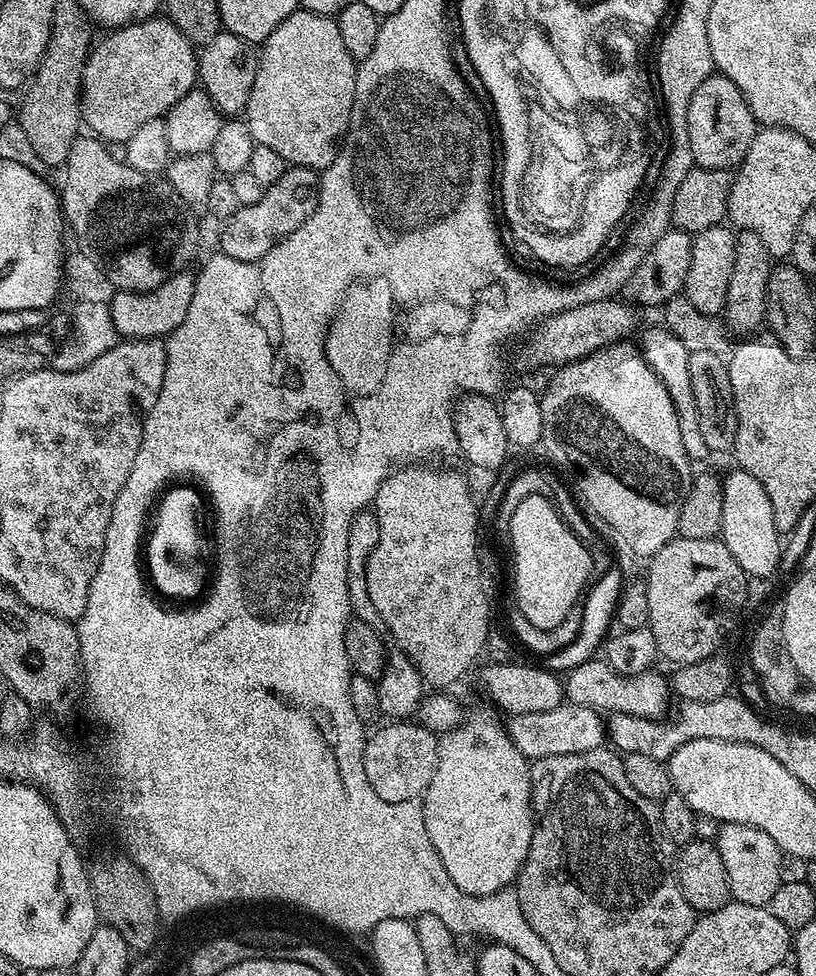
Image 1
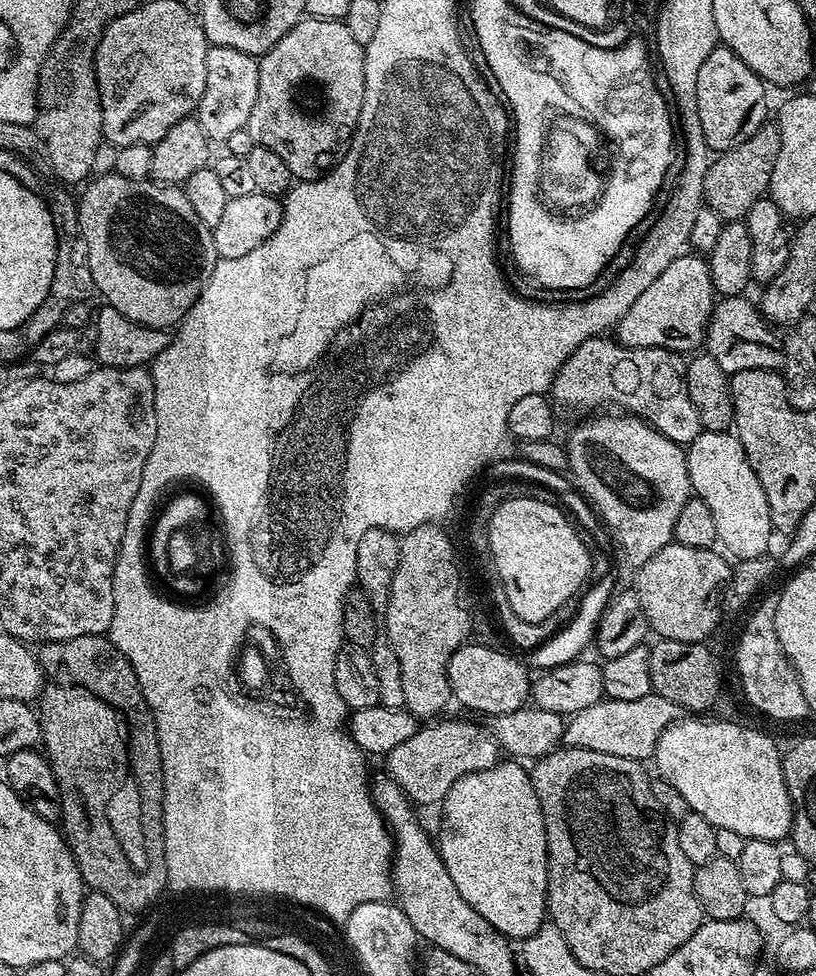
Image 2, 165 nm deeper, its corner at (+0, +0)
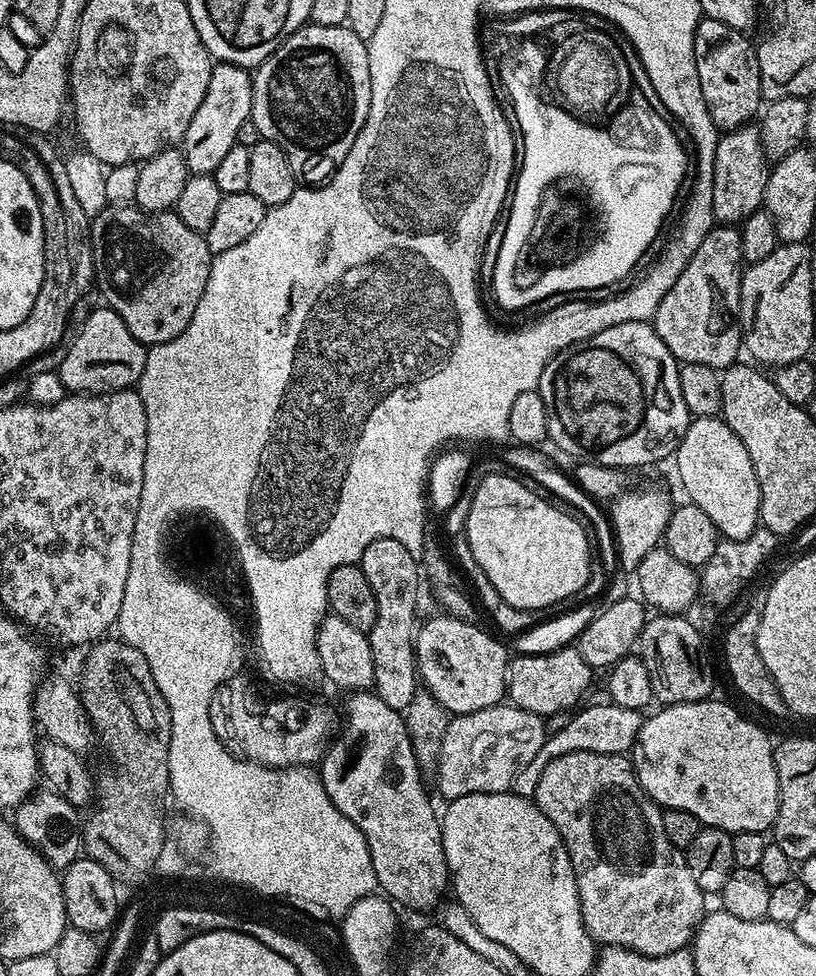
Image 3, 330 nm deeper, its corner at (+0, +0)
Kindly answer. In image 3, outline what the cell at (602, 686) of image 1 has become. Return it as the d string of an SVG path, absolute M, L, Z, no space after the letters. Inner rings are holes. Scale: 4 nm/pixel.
M567 646L550 653L516 654L508 662L506 696L517 708L551 718L555 712L567 713L581 703L579 700L583 698L584 691L592 684L592 676L593 668L586 662L586 658L582 658L576 646Z

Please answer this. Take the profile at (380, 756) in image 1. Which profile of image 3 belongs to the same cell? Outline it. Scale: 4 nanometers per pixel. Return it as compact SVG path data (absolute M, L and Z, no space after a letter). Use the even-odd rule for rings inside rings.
M501 702L470 714L453 715L446 726L446 738L442 738L442 750L436 763L437 790L448 802L466 794L509 791L516 775L538 750L542 750L546 739L544 724L545 717L517 708L511 702Z

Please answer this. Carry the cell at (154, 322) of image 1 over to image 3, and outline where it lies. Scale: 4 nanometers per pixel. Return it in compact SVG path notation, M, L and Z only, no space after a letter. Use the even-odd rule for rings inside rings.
M107 306L93 307L84 325L76 332L72 345L64 352L58 371L65 389L72 394L95 394L117 392L123 388L139 385L148 364L148 348L118 318L116 311Z

